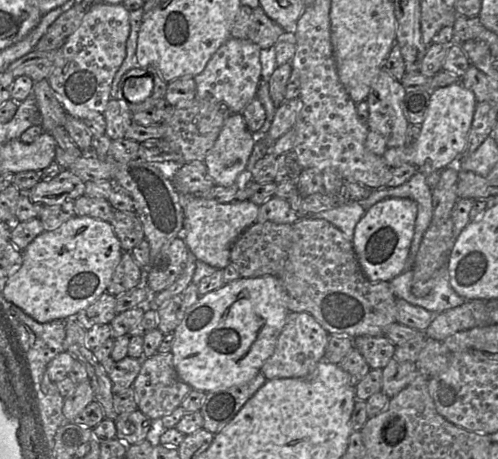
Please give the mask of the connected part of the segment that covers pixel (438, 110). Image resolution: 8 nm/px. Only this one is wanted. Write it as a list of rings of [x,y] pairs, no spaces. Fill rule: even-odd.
[[[460,81],[433,90],[430,93],[427,114],[420,125],[418,137],[410,145],[387,148],[382,155],[385,164],[389,168],[411,164],[422,173],[440,172],[448,166],[455,166],[467,143],[476,102],[474,93],[464,87]]]

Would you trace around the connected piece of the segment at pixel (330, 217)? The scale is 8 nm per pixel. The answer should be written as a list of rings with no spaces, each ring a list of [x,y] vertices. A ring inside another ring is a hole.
[[[342,201],[330,210],[310,214],[306,217],[328,221],[341,230],[348,241],[352,242],[355,226],[364,213],[365,210],[359,201]]]

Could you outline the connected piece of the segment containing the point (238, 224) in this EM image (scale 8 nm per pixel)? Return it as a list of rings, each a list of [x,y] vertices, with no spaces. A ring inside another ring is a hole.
[[[180,194],[180,203],[184,211],[184,226],[177,237],[184,240],[197,261],[224,269],[230,263],[233,243],[244,230],[257,221],[259,206],[249,200],[218,204],[192,194]]]

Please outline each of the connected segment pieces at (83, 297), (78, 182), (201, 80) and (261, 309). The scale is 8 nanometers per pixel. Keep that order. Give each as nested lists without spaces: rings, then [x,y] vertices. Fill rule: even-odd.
[[[74,215],[58,228],[44,230],[28,244],[22,251],[21,264],[5,278],[2,293],[9,302],[37,322],[74,318],[79,311],[87,308],[106,292],[122,253],[120,241],[110,222]]]
[[[69,169],[62,170],[57,176],[48,180],[48,181],[40,181],[38,182],[33,188],[29,191],[21,191],[26,192],[29,199],[36,204],[40,204],[43,206],[53,205],[53,204],[60,204],[66,201],[74,201],[75,199],[79,198],[80,196],[85,195],[85,182],[82,181],[79,177],[73,174]]]
[[[230,37],[210,58],[204,70],[194,77],[195,99],[221,102],[231,113],[241,113],[256,97],[261,81],[261,48],[249,39]]]
[[[277,276],[240,278],[199,297],[173,332],[171,353],[178,376],[192,389],[205,393],[249,382],[272,355],[288,313],[287,294]]]

